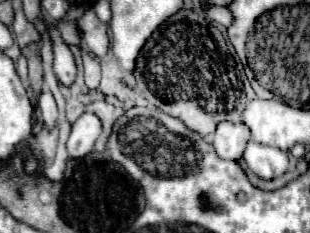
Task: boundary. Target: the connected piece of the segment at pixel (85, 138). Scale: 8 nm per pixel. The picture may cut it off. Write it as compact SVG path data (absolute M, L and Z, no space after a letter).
M84 112L74 124L68 138L68 154L72 158L82 158L92 152L98 136L102 134L102 122L94 112Z

